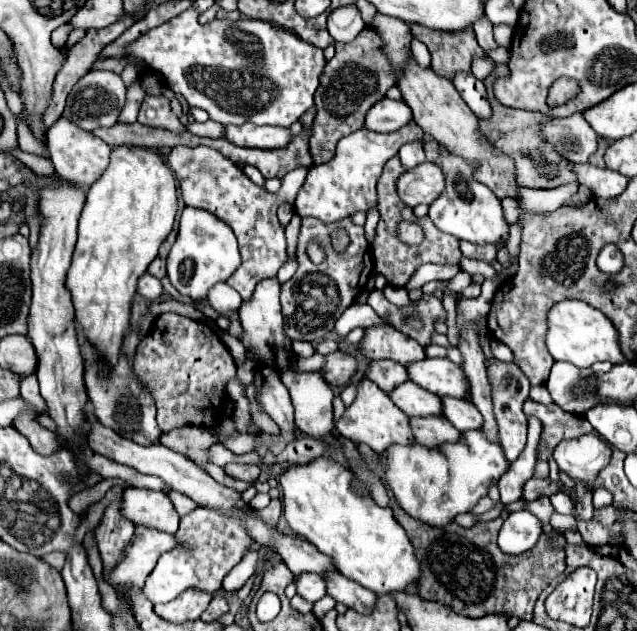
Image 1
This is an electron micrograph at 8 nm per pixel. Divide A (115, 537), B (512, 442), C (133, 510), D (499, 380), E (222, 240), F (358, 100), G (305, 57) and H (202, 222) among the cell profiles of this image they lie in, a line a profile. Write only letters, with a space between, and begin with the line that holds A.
A
B D
C
E H
F
G

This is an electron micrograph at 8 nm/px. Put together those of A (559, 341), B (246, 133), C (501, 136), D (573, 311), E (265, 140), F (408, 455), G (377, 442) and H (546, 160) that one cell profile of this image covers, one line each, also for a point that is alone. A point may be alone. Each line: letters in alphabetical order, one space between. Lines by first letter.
A D
B E
C H
F
G

